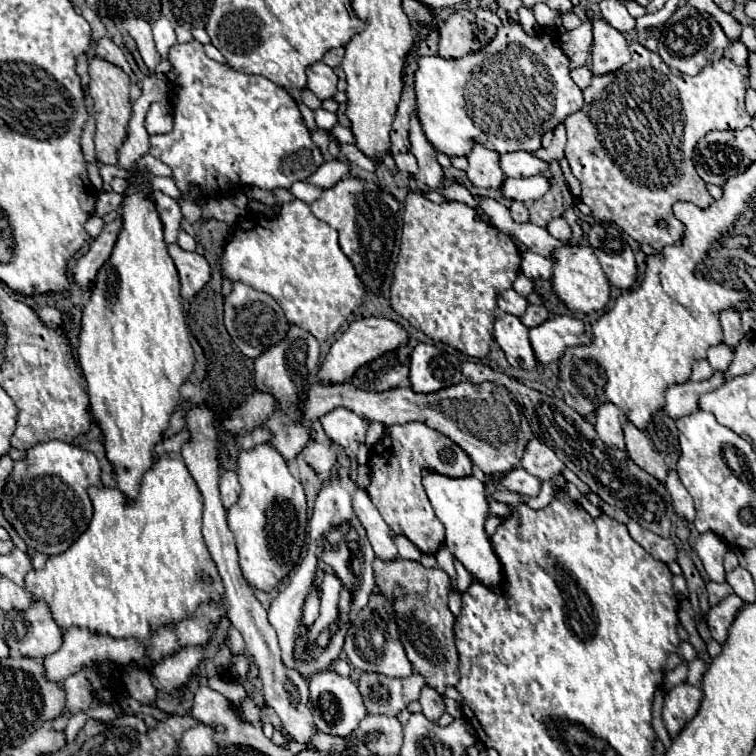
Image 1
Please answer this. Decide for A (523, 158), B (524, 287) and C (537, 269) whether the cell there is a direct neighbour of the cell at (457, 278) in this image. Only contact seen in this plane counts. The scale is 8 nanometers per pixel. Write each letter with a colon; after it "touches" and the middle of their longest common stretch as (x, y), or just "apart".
A: apart
B: touches (514, 279)
C: touches (521, 261)

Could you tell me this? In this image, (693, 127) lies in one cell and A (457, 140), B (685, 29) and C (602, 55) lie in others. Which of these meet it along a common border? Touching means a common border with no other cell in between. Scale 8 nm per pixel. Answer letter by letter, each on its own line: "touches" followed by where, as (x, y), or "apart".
A: touches (577, 110)
B: touches (700, 69)
C: touches (622, 65)

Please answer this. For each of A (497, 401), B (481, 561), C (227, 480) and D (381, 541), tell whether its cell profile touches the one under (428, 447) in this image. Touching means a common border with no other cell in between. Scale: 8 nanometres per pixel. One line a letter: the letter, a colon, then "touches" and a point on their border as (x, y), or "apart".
A: touches (438, 432)
B: touches (430, 500)
C: apart
D: touches (379, 512)

